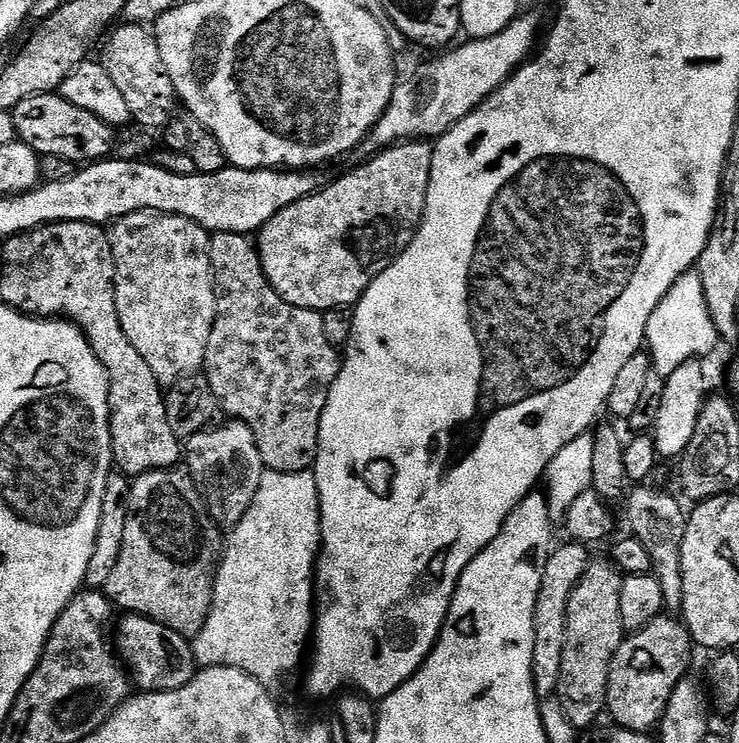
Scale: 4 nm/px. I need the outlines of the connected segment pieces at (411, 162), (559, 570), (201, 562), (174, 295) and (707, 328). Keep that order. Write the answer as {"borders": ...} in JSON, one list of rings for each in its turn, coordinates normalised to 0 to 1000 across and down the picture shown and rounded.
{"borders":[[[[579,191],[533,194],[487,218],[493,221],[457,238],[451,248],[449,244],[440,246],[432,258],[371,288],[349,314],[355,363],[369,390],[387,406],[434,423],[444,423],[448,415],[475,416],[482,410],[501,380],[549,336],[568,304],[582,250],[585,202],[586,195]]],[[[767,729],[748,736],[742,746],[739,767],[733,773],[733,789],[725,812],[725,857],[723,859],[723,888],[720,891],[720,913],[725,921],[725,935],[731,939],[747,937],[752,930],[760,907],[760,875],[766,853],[766,816],[771,810],[771,799],[777,789],[796,766],[797,739],[783,729]]],[[[238,627],[208,631],[179,646],[176,686],[171,697],[171,719],[165,723],[165,746],[160,762],[149,773],[149,783],[138,793],[146,812],[164,825],[196,829],[241,853],[264,859],[273,848],[287,820],[287,801],[298,750],[303,746],[304,723],[281,689],[276,669],[265,658],[260,641]]],[[[183,285],[166,291],[150,303],[146,312],[146,324],[154,342],[154,363],[157,365],[157,410],[160,412],[160,433],[165,433],[165,444],[171,455],[176,455],[176,466],[192,476],[198,493],[208,498],[208,509],[219,520],[231,520],[253,506],[264,506],[276,494],[279,466],[284,460],[284,444],[290,439],[292,427],[292,389],[287,381],[287,354],[284,353],[284,314],[277,307],[268,304],[268,299],[257,299],[257,293],[246,293],[223,285]]],[[[946,365],[924,366],[917,380],[907,385],[901,401],[896,401],[885,423],[880,423],[871,455],[884,497],[896,507],[907,506],[930,486],[954,482],[953,479],[968,471],[969,463],[976,462],[974,451],[966,444],[961,417],[955,417],[955,401],[950,396],[950,374]]]]}

